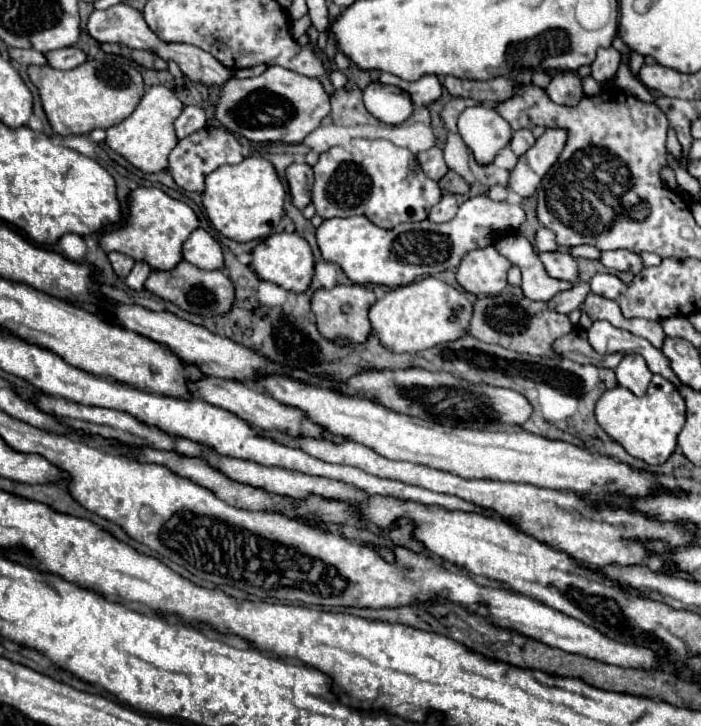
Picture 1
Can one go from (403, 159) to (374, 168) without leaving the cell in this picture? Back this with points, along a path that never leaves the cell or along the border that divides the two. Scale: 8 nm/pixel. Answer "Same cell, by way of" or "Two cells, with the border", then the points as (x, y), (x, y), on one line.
Same cell, by way of (376, 159)

